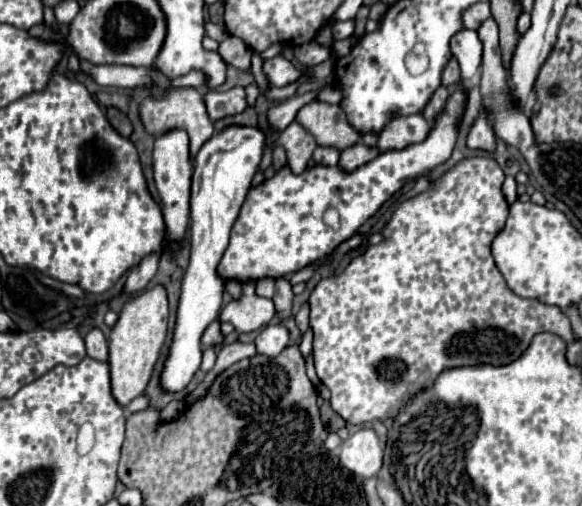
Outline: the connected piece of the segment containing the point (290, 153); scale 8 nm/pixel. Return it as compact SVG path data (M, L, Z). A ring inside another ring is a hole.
M293 121L287 129L283 129L281 137L269 147L274 149L277 146L285 147L287 163L289 163L291 171L301 173L307 167L315 147L317 147L317 141L297 121Z

